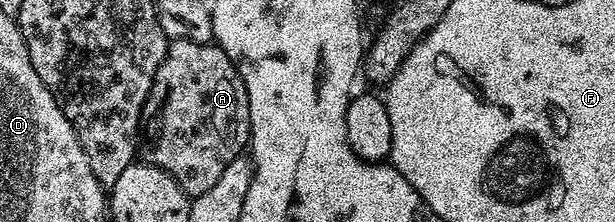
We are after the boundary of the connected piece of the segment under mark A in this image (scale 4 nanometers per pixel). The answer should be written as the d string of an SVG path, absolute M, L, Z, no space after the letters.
M168 41L167 55L161 68L157 68L145 110L147 115L141 130L142 161L169 172L188 196L209 192L209 188L217 184L221 172L248 149L251 141L249 96L245 92L243 77L237 72L233 60L229 60L217 44Z

